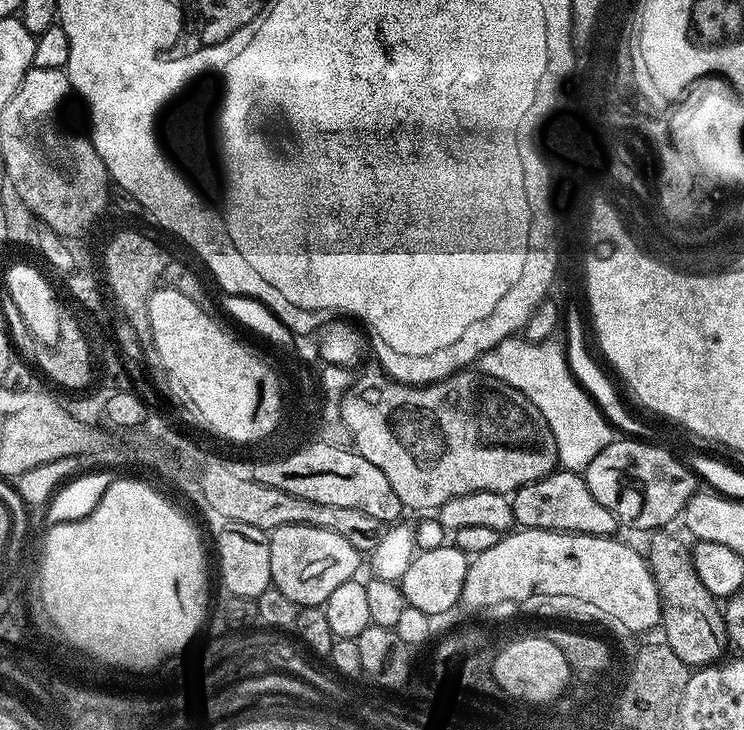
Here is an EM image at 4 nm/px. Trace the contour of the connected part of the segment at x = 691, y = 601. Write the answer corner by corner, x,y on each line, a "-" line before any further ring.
666,530
655,531
649,539
649,568
659,590
660,628
664,630
664,642
690,668
717,663
725,655
725,648
728,648
723,611
717,597
710,594
710,590
699,581
691,547

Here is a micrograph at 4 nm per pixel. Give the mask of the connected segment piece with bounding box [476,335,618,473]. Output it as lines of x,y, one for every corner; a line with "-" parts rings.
519,335
509,336
497,348
491,348
479,357
476,370
484,376
493,376
495,380
506,382
522,394
526,394
530,402
538,406
538,410
544,415
554,434
559,467
565,472
583,473
584,468
590,466
590,462
594,462
594,458
598,458
598,454
602,454
602,450
606,450
606,446
610,446
612,441
617,439
618,432
612,421
601,412
595,400
585,392
580,381
572,375
567,349
561,341
560,343
558,341
559,339
553,338
544,340
542,343
534,343

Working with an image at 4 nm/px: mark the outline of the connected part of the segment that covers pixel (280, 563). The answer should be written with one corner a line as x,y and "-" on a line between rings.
304,524
283,525
270,532
268,545
270,546
272,587
280,590
297,606
323,606
330,598
330,594
334,594
334,590
342,586
342,582
353,579
359,573
356,571
360,568
362,553
334,530

